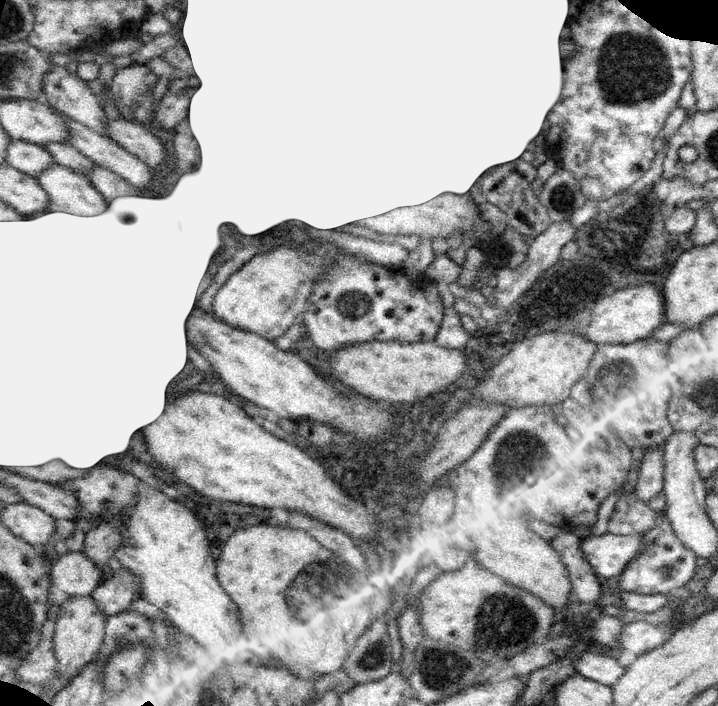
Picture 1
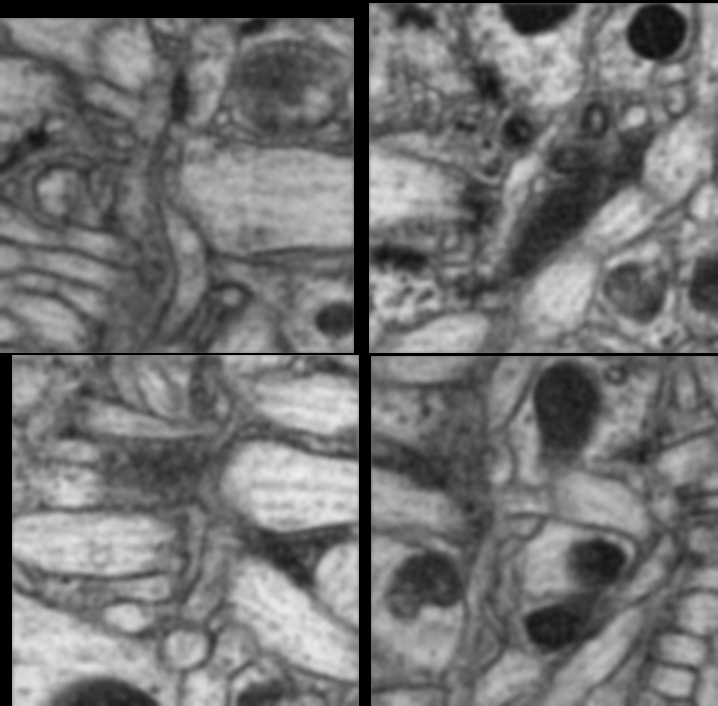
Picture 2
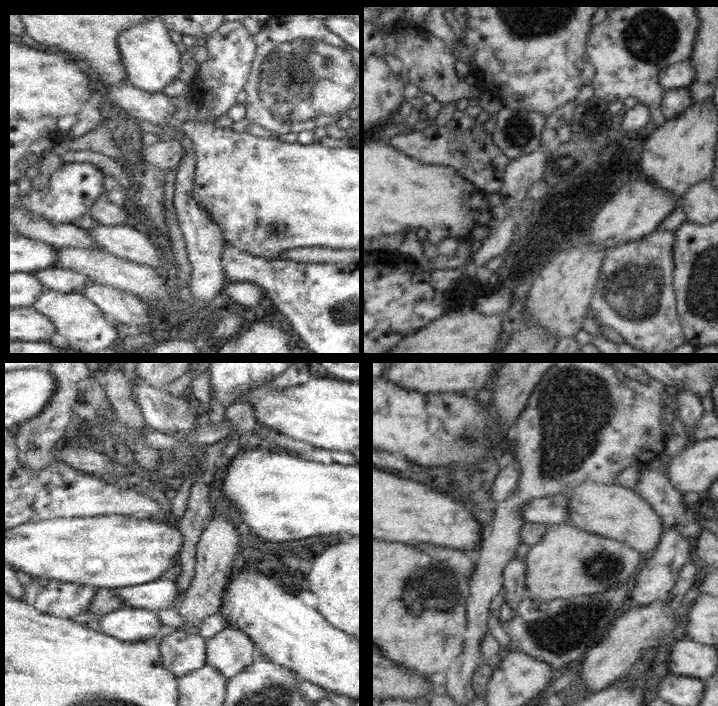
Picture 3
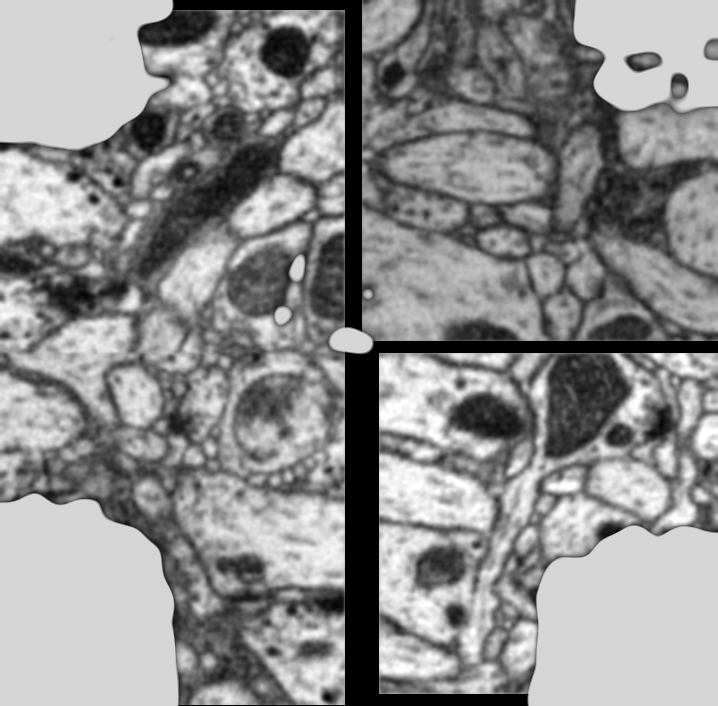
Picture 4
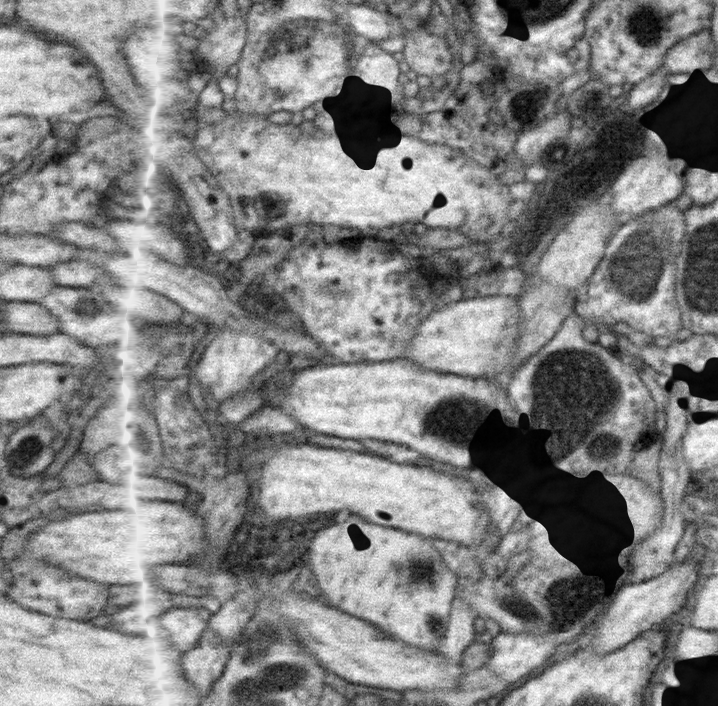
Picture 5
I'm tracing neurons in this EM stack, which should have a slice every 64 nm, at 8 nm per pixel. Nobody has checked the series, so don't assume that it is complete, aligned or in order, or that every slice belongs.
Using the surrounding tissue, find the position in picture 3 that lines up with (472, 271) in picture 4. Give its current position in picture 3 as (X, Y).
(103, 655)

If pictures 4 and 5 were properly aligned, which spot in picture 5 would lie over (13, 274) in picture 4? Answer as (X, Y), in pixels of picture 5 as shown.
(387, 255)

